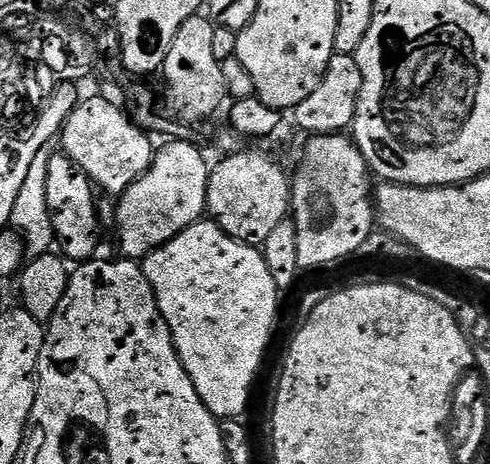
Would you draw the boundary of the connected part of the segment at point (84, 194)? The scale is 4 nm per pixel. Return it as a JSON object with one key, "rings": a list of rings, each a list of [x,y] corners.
{"rings":[[[56,153],[51,157],[48,182],[46,183],[50,221],[53,223],[56,240],[62,254],[73,263],[92,260],[96,256],[95,251],[99,241],[99,219],[93,192],[95,192],[94,185],[75,161],[64,153]]]}

